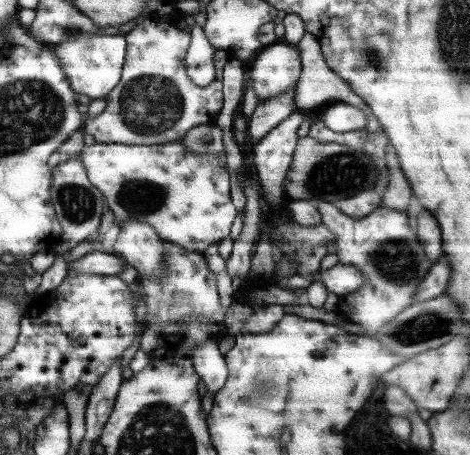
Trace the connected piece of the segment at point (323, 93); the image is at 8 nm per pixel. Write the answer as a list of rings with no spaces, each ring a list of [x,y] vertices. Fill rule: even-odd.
[[[306,32],[304,38],[296,46],[299,49],[302,69],[299,80],[295,85],[295,94],[293,97],[295,109],[314,111],[319,106],[324,106],[331,102],[344,102],[352,107],[361,109],[366,114],[367,122],[365,123],[365,127],[367,134],[383,133],[380,122],[376,119],[368,104],[348,85],[347,81],[344,81],[344,79],[326,65],[320,44],[316,41],[314,35]]]

